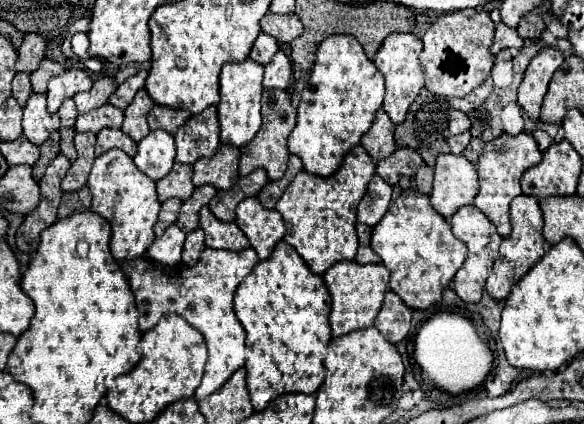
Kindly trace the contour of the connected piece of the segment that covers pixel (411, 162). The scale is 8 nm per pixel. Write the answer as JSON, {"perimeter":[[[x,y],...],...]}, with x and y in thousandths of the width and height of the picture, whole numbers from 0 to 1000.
{"perimeter":[[[678,349],[668,368],[644,387],[644,410],[651,410],[668,439],[682,434],[688,415],[709,415],[712,401],[726,387],[723,368],[709,349]]]}

